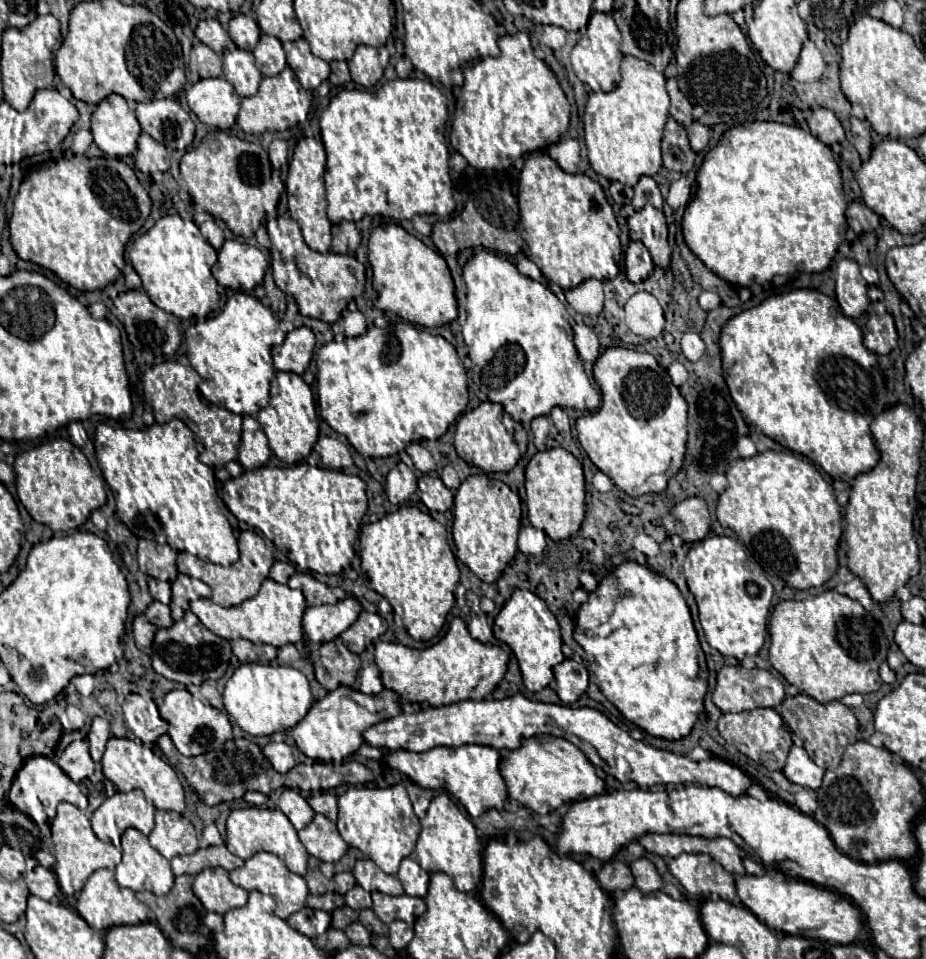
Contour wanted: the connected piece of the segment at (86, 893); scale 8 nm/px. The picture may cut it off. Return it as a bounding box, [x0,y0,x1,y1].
[78,870,148,930]

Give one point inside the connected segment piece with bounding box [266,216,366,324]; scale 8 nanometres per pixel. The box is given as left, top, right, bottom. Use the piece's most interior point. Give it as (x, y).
(322, 284)

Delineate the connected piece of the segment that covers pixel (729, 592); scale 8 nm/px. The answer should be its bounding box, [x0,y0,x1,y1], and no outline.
[684,536,774,660]

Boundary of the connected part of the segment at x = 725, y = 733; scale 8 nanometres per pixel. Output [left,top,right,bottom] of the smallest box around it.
[718,708,792,770]

